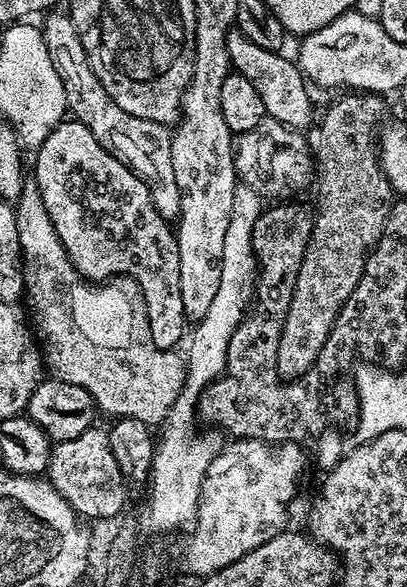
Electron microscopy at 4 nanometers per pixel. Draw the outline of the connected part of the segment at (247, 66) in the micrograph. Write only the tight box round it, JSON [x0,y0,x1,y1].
[226,29,312,129]

